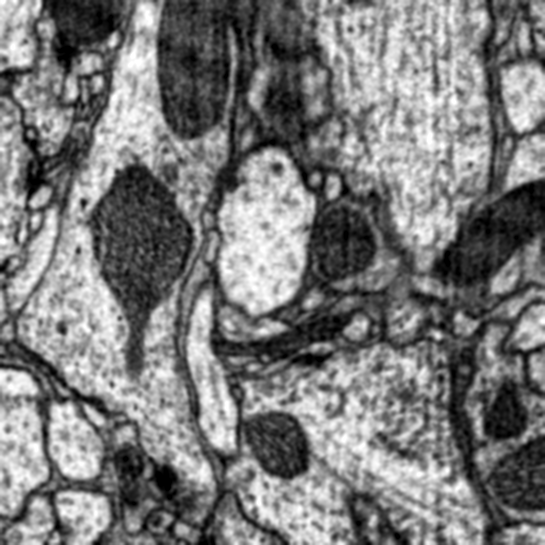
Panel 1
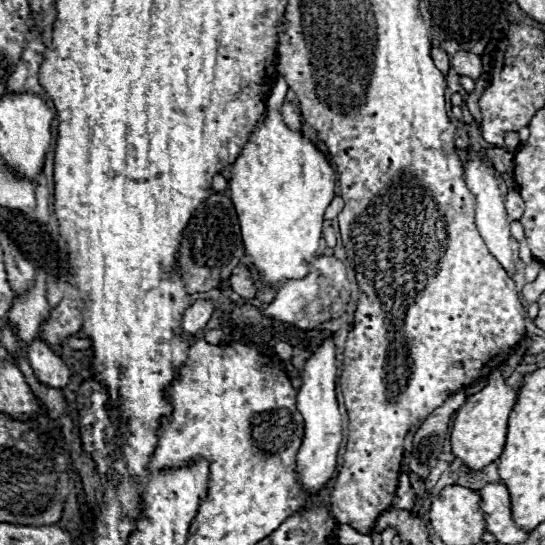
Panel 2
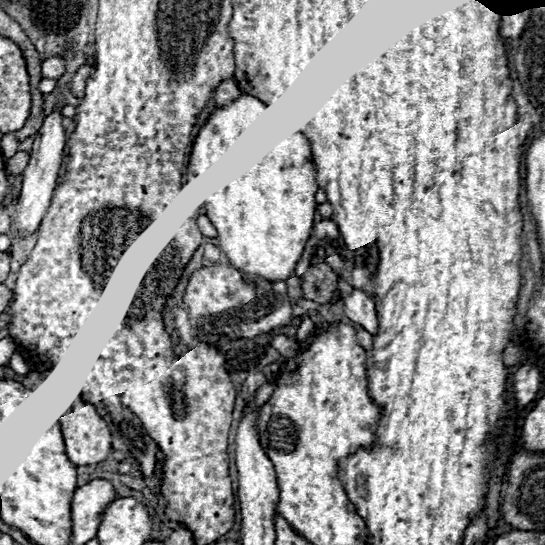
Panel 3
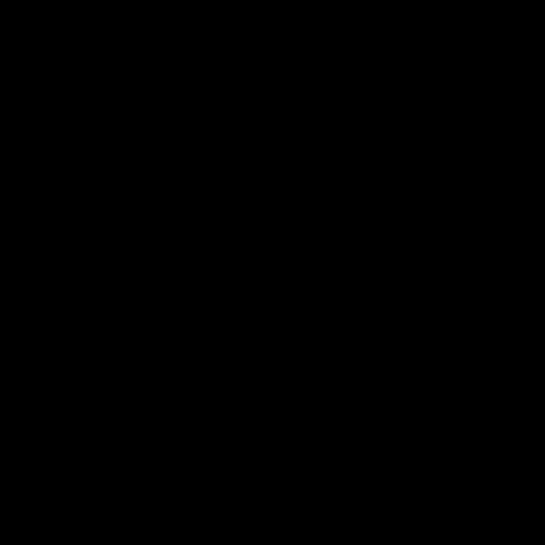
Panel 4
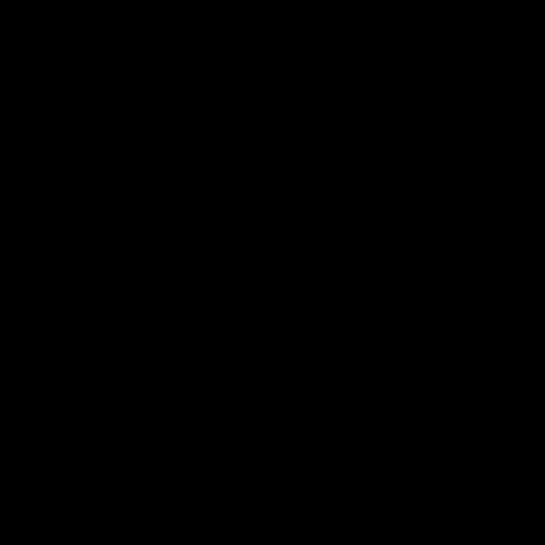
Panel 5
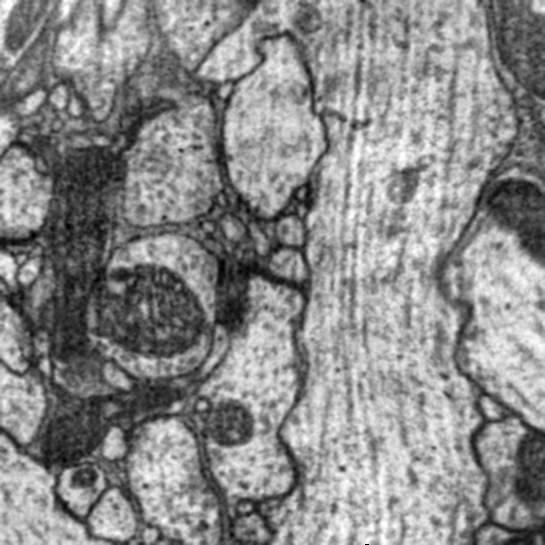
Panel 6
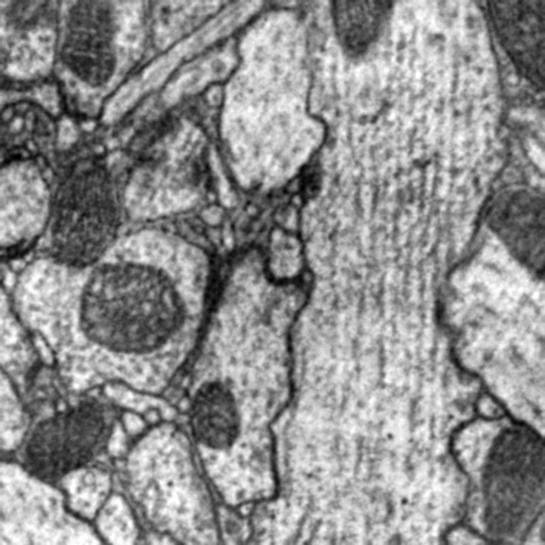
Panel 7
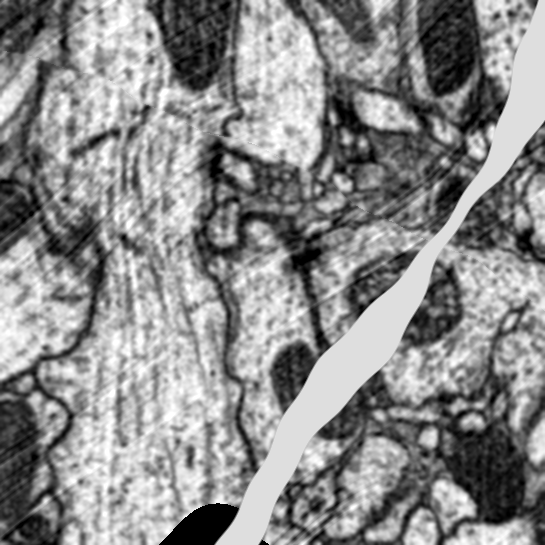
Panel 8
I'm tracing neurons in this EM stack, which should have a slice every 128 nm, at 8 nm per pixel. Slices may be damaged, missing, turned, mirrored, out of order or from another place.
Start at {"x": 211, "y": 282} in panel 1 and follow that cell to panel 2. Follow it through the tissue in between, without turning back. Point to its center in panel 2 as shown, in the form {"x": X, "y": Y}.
{"x": 317, "y": 403}

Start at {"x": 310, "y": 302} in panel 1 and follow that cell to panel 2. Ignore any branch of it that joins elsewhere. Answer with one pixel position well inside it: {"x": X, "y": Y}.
{"x": 240, "y": 280}

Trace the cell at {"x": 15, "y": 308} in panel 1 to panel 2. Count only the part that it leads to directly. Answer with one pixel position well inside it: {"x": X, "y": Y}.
{"x": 493, "y": 223}

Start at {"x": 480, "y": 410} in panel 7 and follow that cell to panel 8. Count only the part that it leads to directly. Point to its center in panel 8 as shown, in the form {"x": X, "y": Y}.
{"x": 26, "y": 383}

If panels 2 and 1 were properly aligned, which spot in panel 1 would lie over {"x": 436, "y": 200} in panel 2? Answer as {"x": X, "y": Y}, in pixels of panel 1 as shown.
{"x": 108, "y": 208}

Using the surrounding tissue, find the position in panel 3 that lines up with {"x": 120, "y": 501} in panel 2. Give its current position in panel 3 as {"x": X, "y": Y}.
{"x": 451, "y": 505}

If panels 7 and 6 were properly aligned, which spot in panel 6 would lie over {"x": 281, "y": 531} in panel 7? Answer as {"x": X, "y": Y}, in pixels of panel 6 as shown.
{"x": 290, "y": 521}

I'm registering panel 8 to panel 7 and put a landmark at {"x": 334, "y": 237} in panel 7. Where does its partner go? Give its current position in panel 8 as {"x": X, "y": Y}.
{"x": 172, "y": 216}

